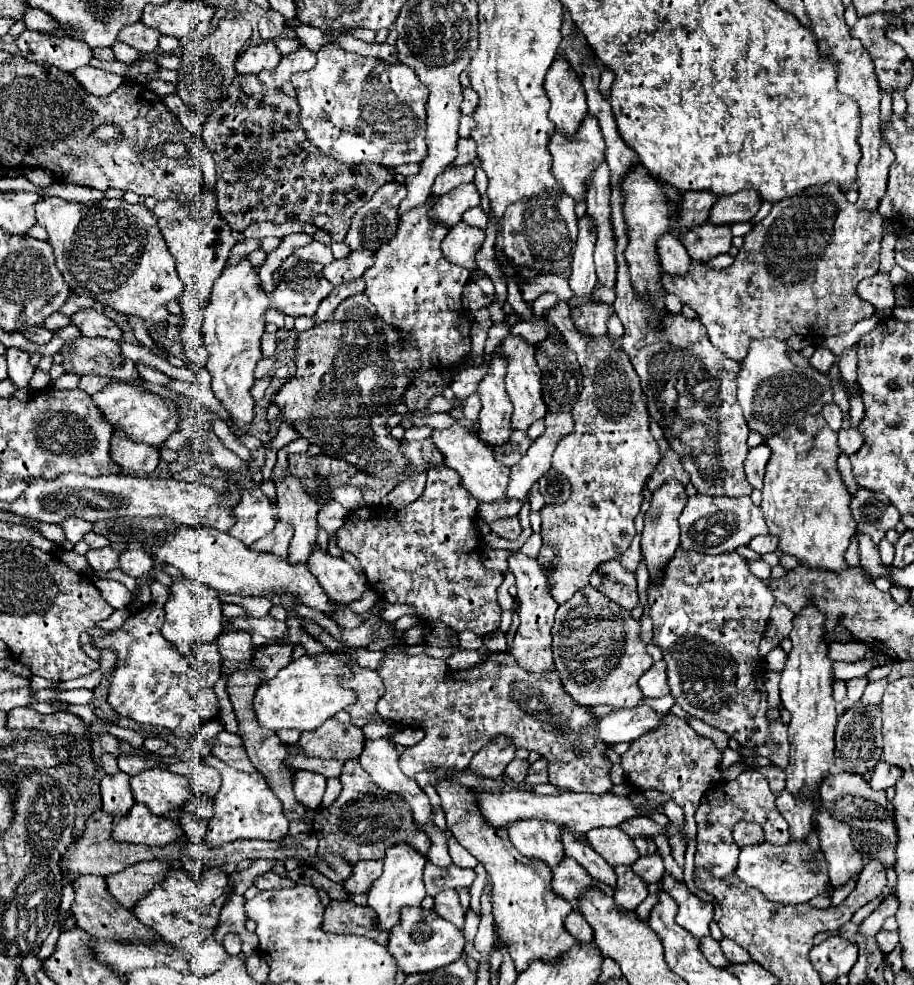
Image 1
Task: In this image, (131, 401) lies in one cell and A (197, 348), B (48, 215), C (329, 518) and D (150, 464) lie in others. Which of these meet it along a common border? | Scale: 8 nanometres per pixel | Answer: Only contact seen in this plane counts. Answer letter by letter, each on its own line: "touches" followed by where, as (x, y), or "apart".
A: apart
B: apart
C: apart
D: touches (134, 441)

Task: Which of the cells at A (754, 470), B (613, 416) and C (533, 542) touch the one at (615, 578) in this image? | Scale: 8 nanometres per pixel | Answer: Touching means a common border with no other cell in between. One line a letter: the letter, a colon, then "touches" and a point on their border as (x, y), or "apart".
A: apart
B: touches (608, 560)
C: apart

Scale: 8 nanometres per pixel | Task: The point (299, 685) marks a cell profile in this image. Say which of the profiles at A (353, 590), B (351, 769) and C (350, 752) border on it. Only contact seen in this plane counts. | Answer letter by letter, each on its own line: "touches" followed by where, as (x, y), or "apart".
A: apart
B: apart
C: touches (318, 726)

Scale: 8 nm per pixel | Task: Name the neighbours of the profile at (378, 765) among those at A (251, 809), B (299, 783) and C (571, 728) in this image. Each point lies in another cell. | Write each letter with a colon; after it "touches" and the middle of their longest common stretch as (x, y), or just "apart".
A: apart
B: apart
C: touches (402, 770)

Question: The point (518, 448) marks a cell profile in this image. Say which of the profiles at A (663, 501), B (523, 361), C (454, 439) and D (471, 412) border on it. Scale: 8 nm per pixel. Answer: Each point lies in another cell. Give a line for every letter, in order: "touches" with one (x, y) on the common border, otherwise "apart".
A: apart
B: touches (518, 430)
C: touches (495, 459)
D: apart

